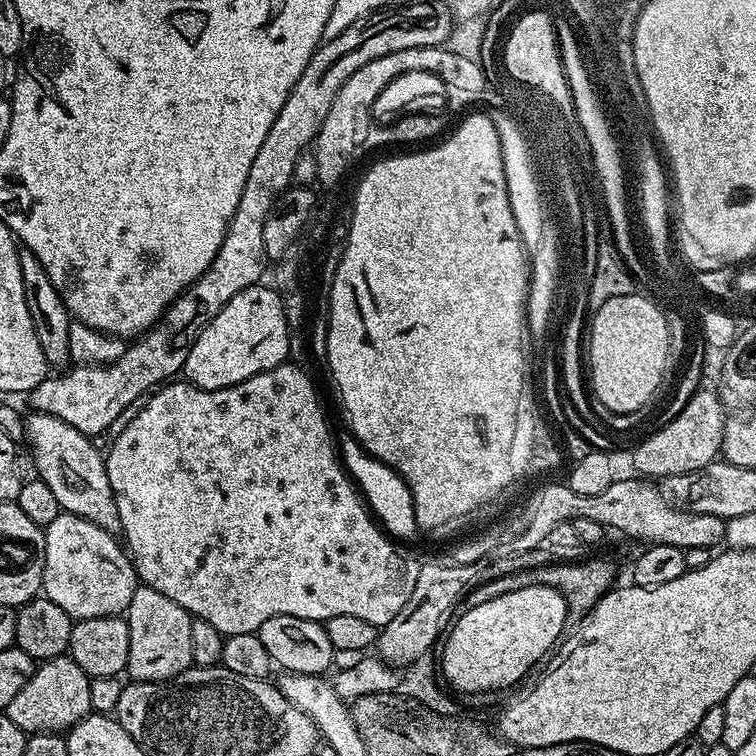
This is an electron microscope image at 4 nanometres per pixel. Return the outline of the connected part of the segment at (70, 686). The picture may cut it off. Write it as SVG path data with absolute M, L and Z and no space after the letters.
M65 654L53 660L43 661L33 671L30 682L10 698L10 706L6 714L14 726L18 726L26 734L34 732L67 733L82 718L92 712L90 706L90 677L84 673L82 666Z

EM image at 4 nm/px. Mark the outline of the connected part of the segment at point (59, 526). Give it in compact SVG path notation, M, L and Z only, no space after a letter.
M61 510L58 518L44 529L44 541L46 566L42 592L54 606L62 606L73 621L127 613L138 577L127 551L113 533Z

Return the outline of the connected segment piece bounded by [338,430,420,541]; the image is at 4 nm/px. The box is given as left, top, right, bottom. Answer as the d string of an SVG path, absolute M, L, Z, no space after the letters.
M349 431L339 433L340 457L349 477L355 482L371 513L379 520L383 529L397 541L412 540L420 534L420 527L414 514L413 496L405 480L393 466L374 459L360 445Z

